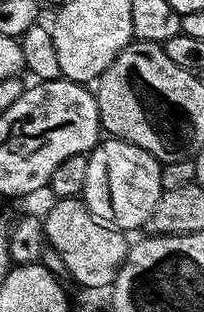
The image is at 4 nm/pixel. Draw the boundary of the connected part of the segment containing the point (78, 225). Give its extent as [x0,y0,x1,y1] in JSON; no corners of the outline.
[42,198,128,288]

